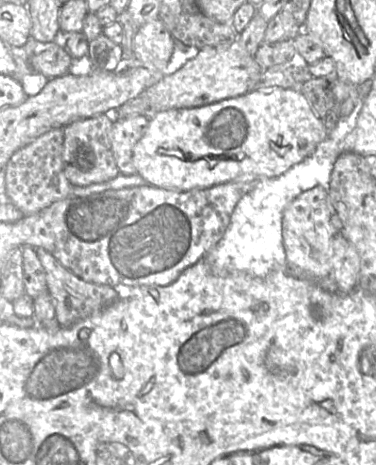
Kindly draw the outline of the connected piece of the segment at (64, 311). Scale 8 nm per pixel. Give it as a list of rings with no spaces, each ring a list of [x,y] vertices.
[[[38,248],[37,255],[46,273],[48,291],[54,299],[56,325],[70,327],[75,323],[98,314],[120,299],[117,291],[103,284],[86,282],[65,268],[48,251]]]

